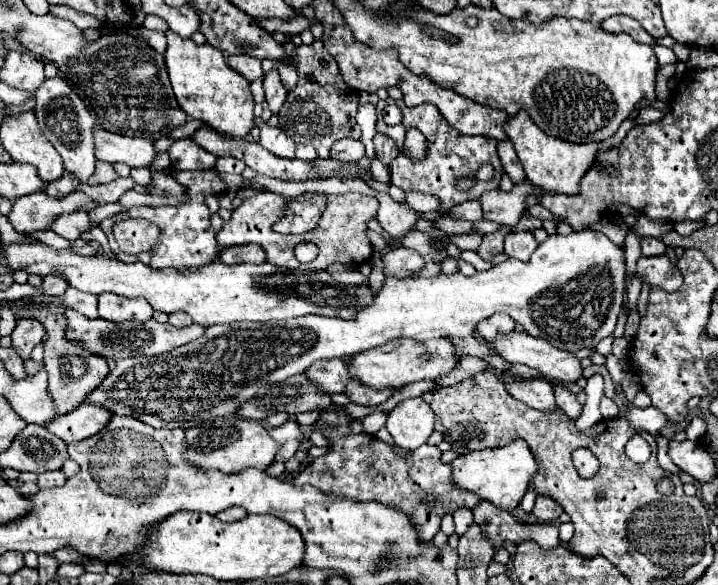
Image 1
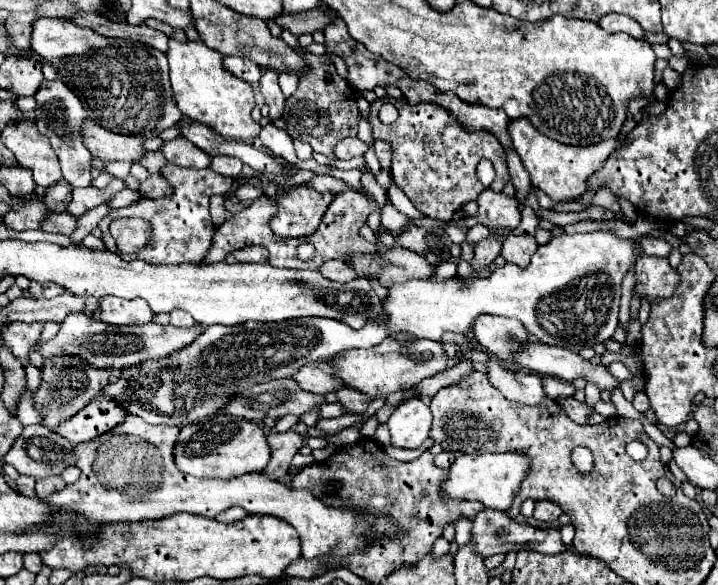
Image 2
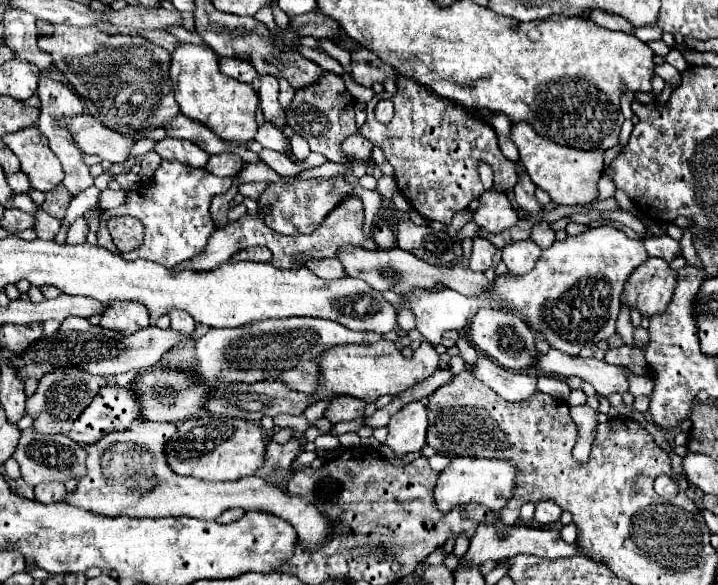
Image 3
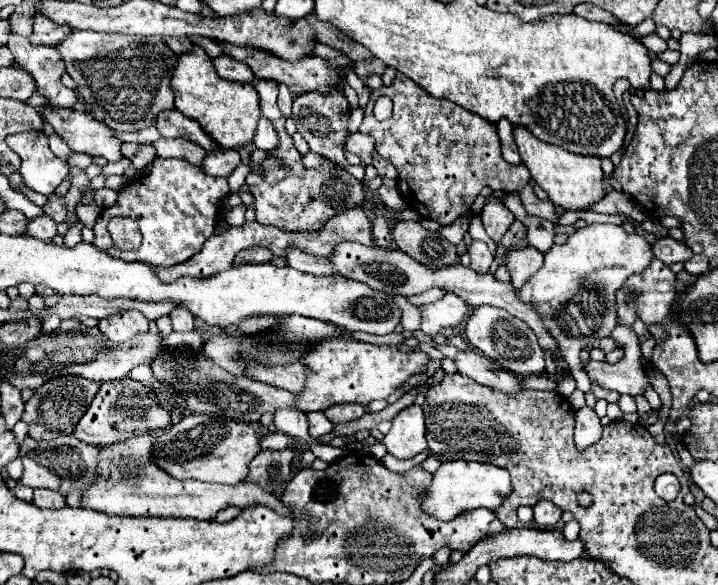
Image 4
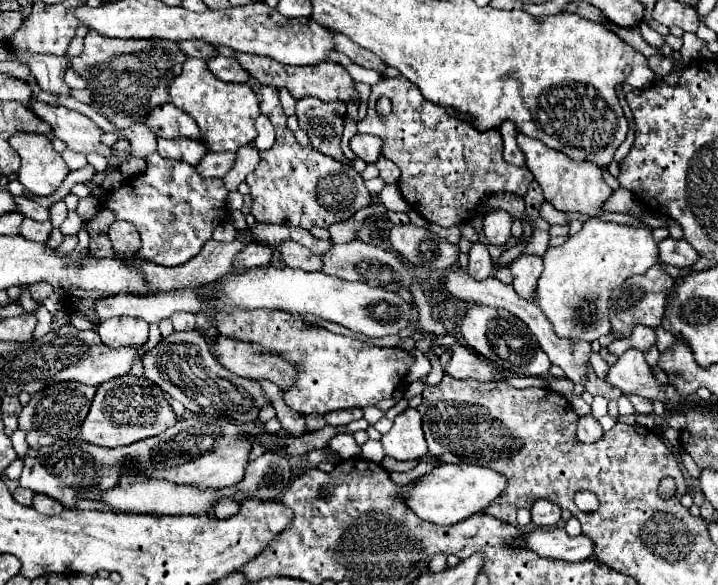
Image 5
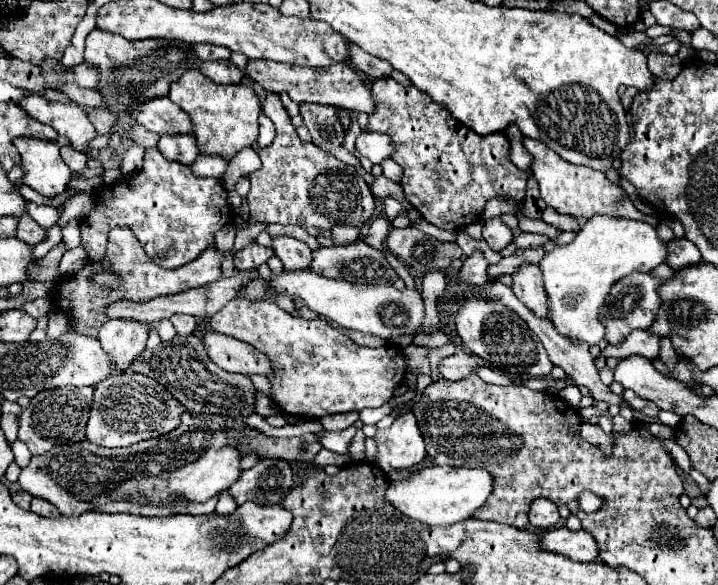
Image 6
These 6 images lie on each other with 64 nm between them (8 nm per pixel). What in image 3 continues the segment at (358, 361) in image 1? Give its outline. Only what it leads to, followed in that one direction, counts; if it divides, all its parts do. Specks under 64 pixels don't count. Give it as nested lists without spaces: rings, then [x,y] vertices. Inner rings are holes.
[[[380,340],[368,346],[362,346],[362,344],[360,346],[352,346],[352,344],[334,346],[328,352],[324,352],[316,362],[320,366],[320,390],[312,394],[314,400],[348,394],[348,396],[364,398],[366,402],[374,402],[382,394],[398,396],[400,392],[412,388],[416,382],[422,382],[424,378],[432,376],[442,366],[440,354],[426,340],[412,352],[410,358],[402,356],[402,352],[398,350],[394,342]]]

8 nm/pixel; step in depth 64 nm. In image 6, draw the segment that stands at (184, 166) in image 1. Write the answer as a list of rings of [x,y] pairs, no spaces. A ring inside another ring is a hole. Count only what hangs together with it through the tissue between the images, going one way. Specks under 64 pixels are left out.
[[[194,134],[160,136],[158,150],[160,150],[160,154],[164,154],[164,158],[176,160],[176,162],[184,162],[188,166],[196,160],[196,156],[200,156],[200,150],[196,146]]]

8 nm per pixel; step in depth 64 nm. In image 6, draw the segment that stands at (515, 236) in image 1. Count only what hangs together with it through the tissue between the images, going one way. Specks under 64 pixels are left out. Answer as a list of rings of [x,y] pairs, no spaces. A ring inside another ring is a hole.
[[[524,262],[522,266],[518,266],[518,270],[512,274],[512,278],[514,278],[512,290],[520,298],[520,302],[526,304],[534,314],[548,318],[548,306],[546,306],[540,266]]]

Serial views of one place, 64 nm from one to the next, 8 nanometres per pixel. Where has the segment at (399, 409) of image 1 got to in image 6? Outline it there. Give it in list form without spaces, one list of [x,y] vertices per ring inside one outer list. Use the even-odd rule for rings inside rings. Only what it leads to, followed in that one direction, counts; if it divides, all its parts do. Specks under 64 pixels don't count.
[[[412,412],[400,414],[388,430],[378,430],[374,440],[378,444],[378,460],[374,464],[384,472],[412,468],[426,456],[424,438],[420,438]]]

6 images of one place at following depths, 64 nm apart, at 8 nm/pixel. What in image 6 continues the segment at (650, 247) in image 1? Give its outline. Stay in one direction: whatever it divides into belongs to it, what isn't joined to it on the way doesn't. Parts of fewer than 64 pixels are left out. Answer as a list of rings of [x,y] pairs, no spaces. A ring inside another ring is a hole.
[[[682,238],[682,240],[670,240],[670,242],[666,242],[666,246],[668,246],[666,264],[670,268],[674,268],[674,270],[682,270],[686,266],[702,262],[700,250],[690,240],[686,240],[686,238]]]

